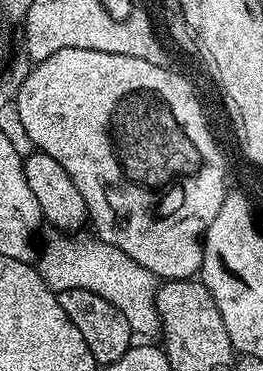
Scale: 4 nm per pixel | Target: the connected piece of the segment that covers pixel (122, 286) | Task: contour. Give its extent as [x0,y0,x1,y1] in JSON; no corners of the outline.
[38,229,160,337]

